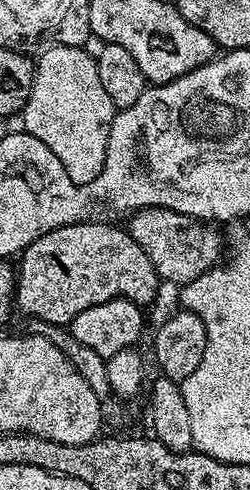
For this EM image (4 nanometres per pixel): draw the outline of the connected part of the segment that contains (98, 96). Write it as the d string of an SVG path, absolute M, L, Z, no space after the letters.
M60 44L47 47L47 49L42 57L37 57L32 94L20 113L21 127L36 138L40 138L40 142L44 142L44 146L48 146L48 150L52 150L55 161L66 171L66 176L72 178L72 182L76 186L87 184L95 180L102 172L106 161L110 127L114 121L116 109L112 98L108 98L108 93L104 91L104 85L100 83L97 59L91 53L89 56L85 47L73 48Z

